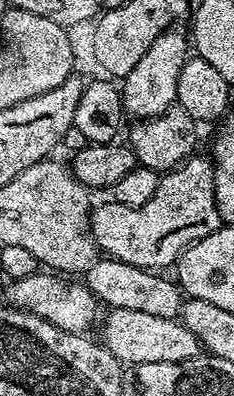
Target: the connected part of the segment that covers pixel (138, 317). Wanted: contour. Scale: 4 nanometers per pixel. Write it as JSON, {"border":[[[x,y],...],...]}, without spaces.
{"border":[[[128,308],[110,309],[102,323],[101,342],[120,363],[186,362],[201,354],[202,348],[192,331],[177,318],[161,319],[156,315],[133,311]]]}

